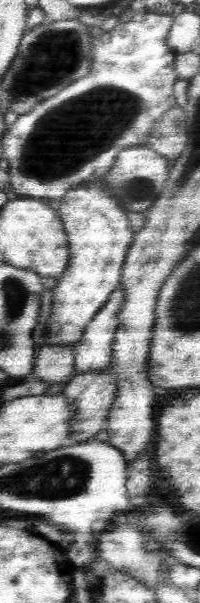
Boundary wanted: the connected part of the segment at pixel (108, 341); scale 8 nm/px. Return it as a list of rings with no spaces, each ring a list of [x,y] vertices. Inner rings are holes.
[[[117,287],[107,302],[84,328],[83,338],[74,346],[74,372],[100,371],[109,367],[112,358],[118,312],[125,300],[125,289]]]

